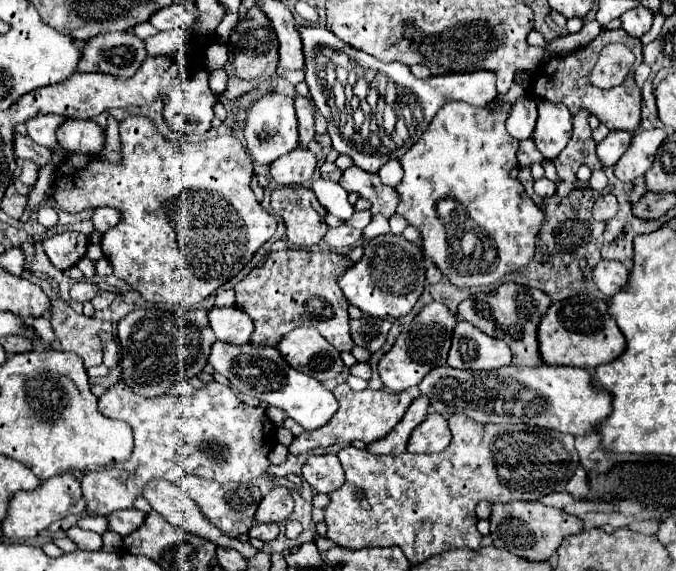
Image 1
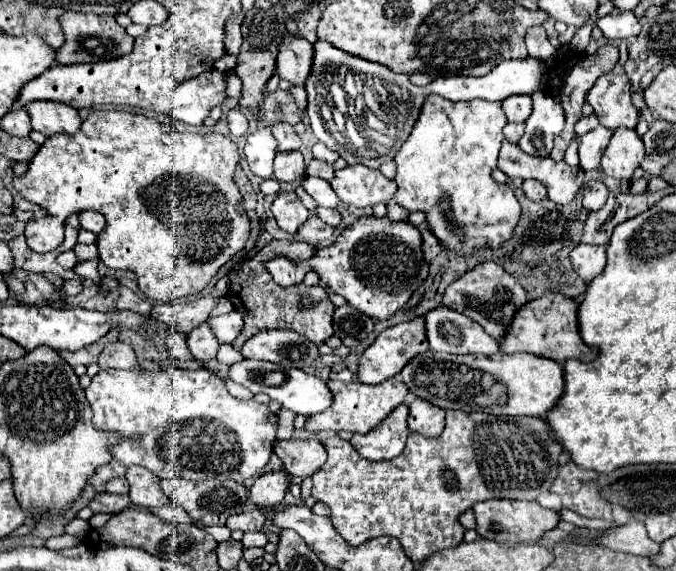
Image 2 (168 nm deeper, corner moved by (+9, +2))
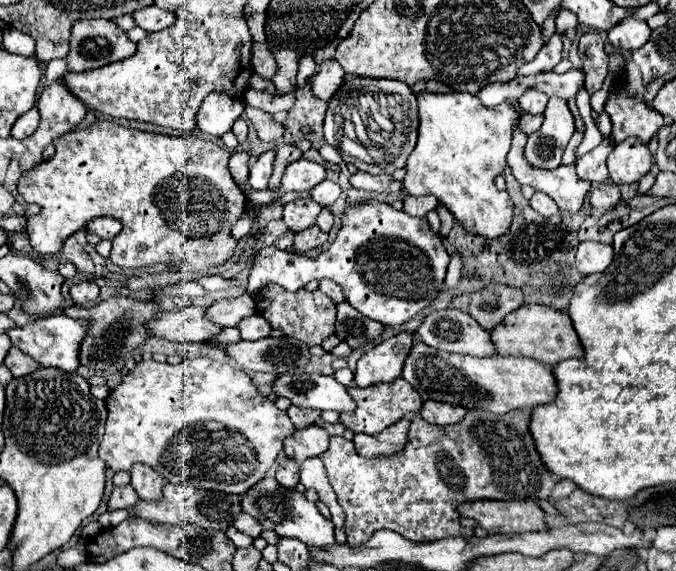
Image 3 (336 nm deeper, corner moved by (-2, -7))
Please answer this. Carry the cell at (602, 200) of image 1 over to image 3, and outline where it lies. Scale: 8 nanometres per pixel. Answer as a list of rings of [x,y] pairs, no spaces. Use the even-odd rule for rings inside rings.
[[[611,180],[593,186],[591,192],[589,192],[589,204],[591,204],[593,208],[605,208],[605,210],[609,210],[609,208],[613,208],[619,200],[621,200],[619,186],[613,184]]]

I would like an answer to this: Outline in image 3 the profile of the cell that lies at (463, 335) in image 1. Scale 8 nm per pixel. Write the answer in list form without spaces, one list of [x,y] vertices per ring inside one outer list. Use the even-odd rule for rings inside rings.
[[[445,308],[429,314],[417,330],[419,338],[433,348],[469,354],[469,356],[493,356],[495,348],[491,336],[469,314],[457,308]]]

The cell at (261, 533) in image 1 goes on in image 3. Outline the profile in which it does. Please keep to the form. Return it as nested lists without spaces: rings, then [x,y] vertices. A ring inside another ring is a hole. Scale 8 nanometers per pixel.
[[[241,512],[241,514],[235,518],[233,526],[235,526],[239,532],[245,532],[245,534],[249,534],[249,536],[253,536],[253,538],[257,538],[257,536],[261,534],[261,530],[263,530],[263,526],[261,526],[253,516],[247,516],[245,512]]]

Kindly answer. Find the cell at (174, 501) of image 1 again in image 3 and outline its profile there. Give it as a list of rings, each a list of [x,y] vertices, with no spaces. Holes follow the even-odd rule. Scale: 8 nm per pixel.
[[[133,464],[129,474],[131,474],[131,486],[135,488],[141,500],[159,500],[161,488],[167,484],[167,480],[161,474],[157,474],[147,464]]]

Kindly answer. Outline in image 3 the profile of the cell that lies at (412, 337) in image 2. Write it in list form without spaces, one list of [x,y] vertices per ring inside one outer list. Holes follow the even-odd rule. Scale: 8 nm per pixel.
[[[401,332],[373,346],[357,360],[353,382],[359,388],[365,388],[365,386],[379,384],[383,380],[395,380],[395,376],[401,376],[403,360],[407,358],[407,352],[411,352],[413,340],[415,340],[413,334]]]

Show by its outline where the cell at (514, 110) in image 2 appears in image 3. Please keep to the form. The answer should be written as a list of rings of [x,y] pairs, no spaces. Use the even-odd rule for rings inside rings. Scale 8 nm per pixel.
[[[525,90],[525,94],[519,98],[519,104],[521,104],[521,110],[523,112],[543,112],[545,106],[547,106],[547,94],[539,92],[539,90]]]

